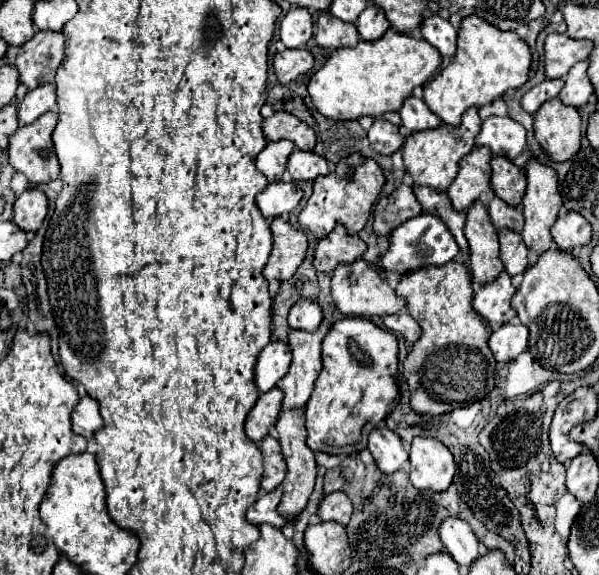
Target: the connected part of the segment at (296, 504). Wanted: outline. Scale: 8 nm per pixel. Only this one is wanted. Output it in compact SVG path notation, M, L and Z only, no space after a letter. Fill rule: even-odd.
M295 408L289 412L281 412L279 422L277 422L277 432L279 432L279 440L283 446L283 456L287 462L287 476L283 480L283 498L279 504L279 512L287 518L293 520L301 514L301 508L305 508L311 492L313 492L313 484L315 484L315 476L317 476L317 464L315 464L315 452L307 446L307 428L305 428L305 412L303 408Z

